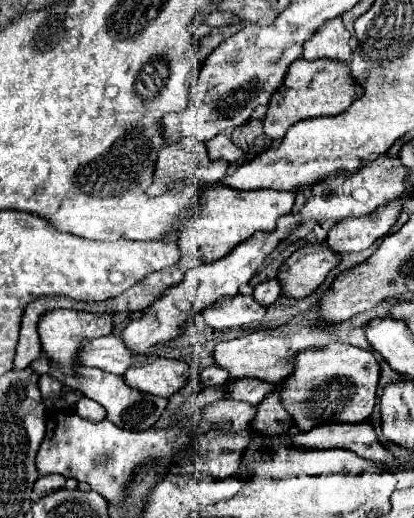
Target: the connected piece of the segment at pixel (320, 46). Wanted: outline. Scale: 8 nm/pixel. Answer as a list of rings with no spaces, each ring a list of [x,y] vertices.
[[[341,17],[331,19],[329,23],[321,25],[313,39],[309,39],[303,45],[303,57],[313,61],[313,59],[337,59],[337,61],[347,61],[351,55],[349,49],[349,31],[345,29]]]

